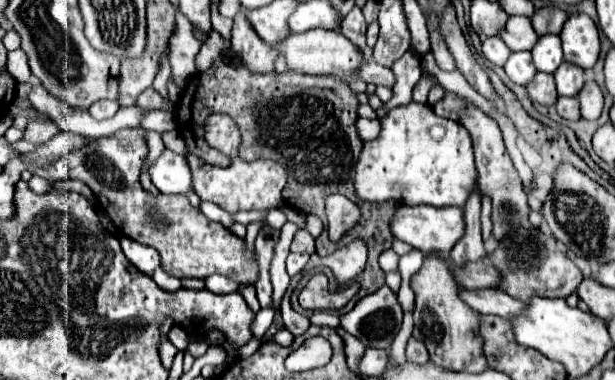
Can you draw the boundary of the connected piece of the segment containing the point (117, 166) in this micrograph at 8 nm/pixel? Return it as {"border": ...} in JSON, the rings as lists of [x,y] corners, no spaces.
{"border":[[[120,129],[114,135],[96,139],[86,147],[72,151],[58,161],[42,167],[42,177],[78,179],[86,183],[96,195],[102,211],[114,221],[116,229],[126,237],[152,245],[160,253],[161,267],[172,277],[206,279],[208,275],[220,273],[242,285],[252,285],[258,279],[258,261],[246,259],[244,239],[234,237],[224,225],[206,219],[198,213],[184,195],[152,195],[142,189],[138,175],[148,155],[144,135],[134,129]]]}

